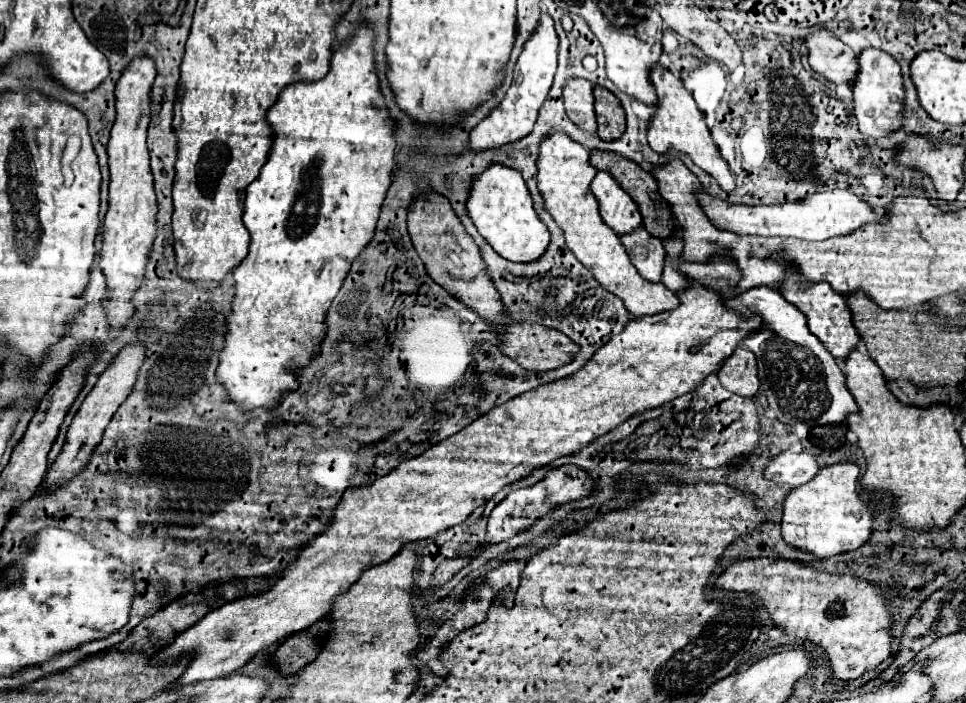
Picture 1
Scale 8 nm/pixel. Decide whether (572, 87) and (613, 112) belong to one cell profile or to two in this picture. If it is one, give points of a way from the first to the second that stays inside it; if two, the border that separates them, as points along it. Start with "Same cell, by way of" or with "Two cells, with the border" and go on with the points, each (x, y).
Two cells, with the border (594, 86), (594, 108), (596, 113), (596, 120), (598, 123), (597, 136)

